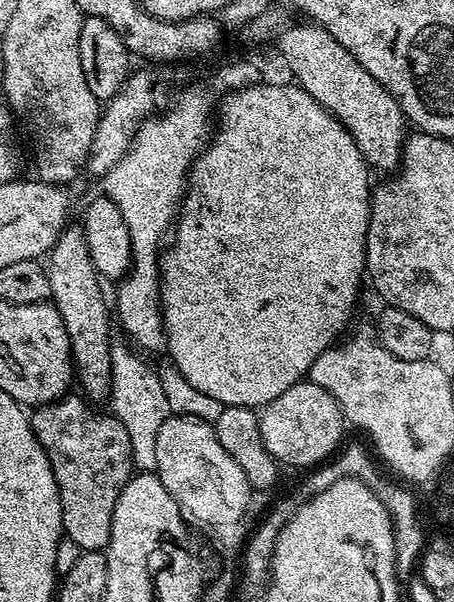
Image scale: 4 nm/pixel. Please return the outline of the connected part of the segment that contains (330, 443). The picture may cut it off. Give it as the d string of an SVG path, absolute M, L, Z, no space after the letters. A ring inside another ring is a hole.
M309 379L298 381L288 387L284 395L272 399L261 410L258 418L260 439L264 447L283 466L314 467L325 462L343 444L342 425L344 418L337 399Z

